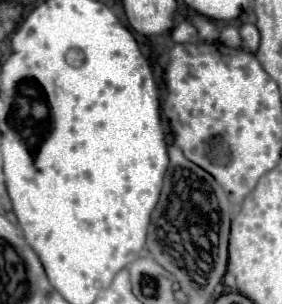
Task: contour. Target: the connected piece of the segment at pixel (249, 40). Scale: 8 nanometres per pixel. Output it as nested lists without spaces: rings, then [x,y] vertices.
[[[242,24],[240,26],[240,36],[242,36],[242,48],[254,54],[258,50],[258,44],[260,44],[258,28],[254,24]]]

